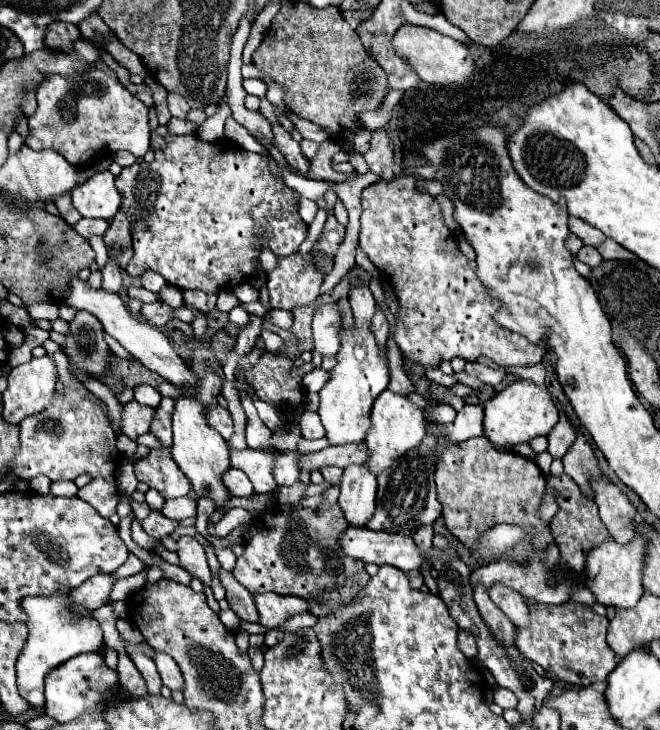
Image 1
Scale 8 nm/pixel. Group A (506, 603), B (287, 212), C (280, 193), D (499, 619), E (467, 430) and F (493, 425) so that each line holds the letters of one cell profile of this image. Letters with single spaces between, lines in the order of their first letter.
A
B C
D
E
F

